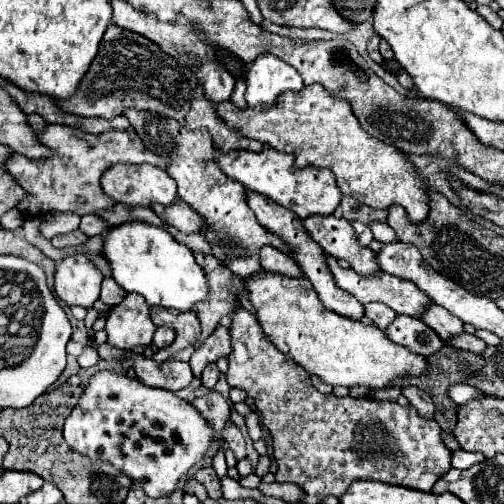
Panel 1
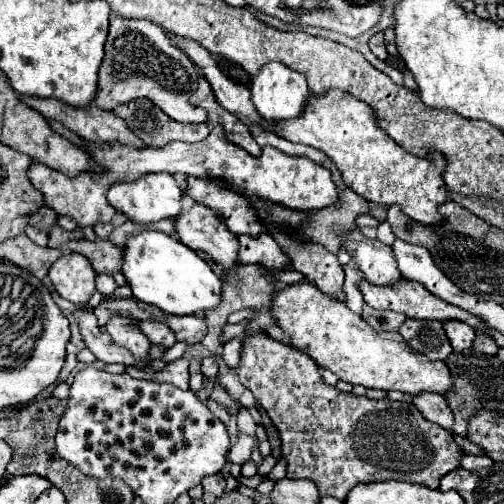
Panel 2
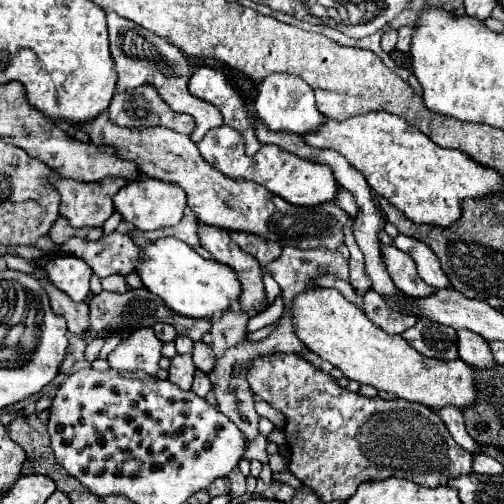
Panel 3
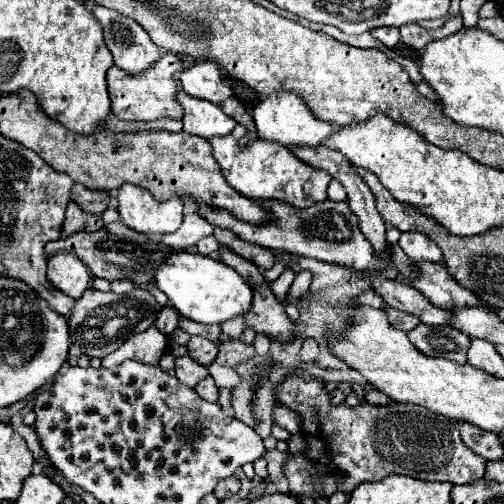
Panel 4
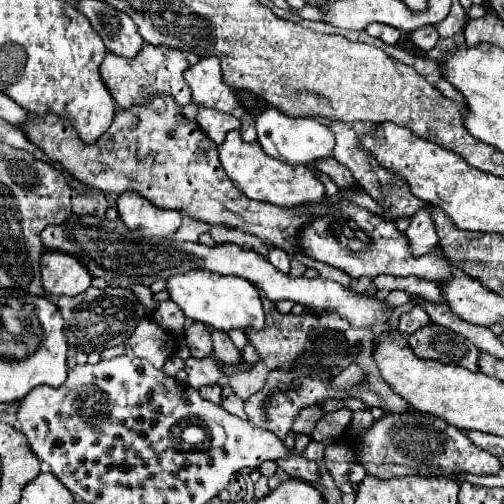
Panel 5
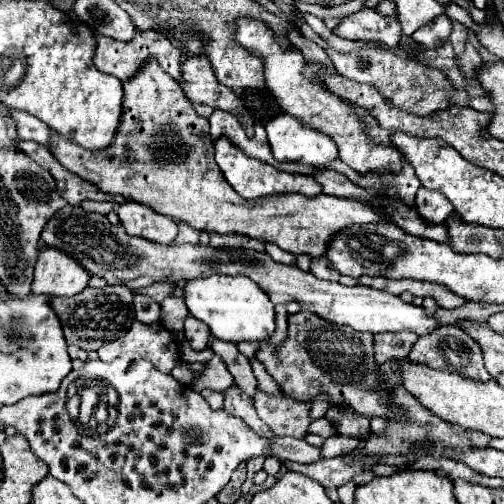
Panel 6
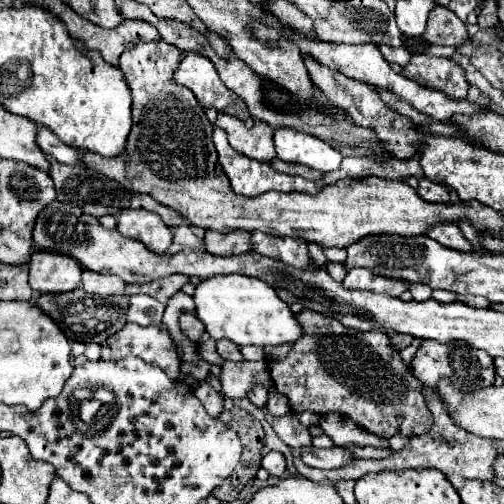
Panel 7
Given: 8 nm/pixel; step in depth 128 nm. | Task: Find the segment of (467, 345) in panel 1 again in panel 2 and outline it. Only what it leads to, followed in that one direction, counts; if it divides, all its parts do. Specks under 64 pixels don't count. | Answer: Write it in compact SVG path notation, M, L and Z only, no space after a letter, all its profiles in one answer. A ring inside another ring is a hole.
M480 334L478 340L476 340L476 344L474 344L474 350L476 352L484 352L488 356L496 356L498 354L498 344L494 342L494 338L490 338L486 334Z

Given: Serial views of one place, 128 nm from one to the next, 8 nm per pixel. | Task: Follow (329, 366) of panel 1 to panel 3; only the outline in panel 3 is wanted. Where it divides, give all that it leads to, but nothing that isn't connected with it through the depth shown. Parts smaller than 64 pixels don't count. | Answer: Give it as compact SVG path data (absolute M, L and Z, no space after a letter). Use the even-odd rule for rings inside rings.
M314 288L298 298L294 298L294 328L298 338L322 360L334 364L336 368L342 370L342 374L350 380L356 380L360 384L374 386L376 390L384 390L388 394L394 394L396 398L408 400L408 402L420 402L432 410L444 408L444 406L454 406L454 408L468 408L476 406L478 402L478 390L476 390L476 380L474 380L474 368L464 364L462 360L438 360L438 358L426 358L420 352L416 352L402 336L388 334L382 328L378 328L362 308L354 306L348 302L338 290L328 290L328 288Z

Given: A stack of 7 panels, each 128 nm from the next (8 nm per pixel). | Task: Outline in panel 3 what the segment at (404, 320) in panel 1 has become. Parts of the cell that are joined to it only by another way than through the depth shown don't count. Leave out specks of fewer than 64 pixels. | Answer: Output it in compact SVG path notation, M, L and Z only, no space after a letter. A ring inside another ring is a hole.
M418 318L418 322L402 332L402 338L410 342L420 354L440 360L456 360L458 358L458 334L454 328L438 324L428 318Z

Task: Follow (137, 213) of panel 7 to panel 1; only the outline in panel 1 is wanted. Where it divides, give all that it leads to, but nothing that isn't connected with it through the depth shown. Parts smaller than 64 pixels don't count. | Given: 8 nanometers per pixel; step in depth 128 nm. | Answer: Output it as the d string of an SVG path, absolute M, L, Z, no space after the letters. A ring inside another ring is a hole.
M116 164L112 166L104 176L102 176L102 188L104 192L116 202L116 204L124 204L128 208L134 206L152 206L152 204L162 204L162 206L170 206L176 202L178 194L176 194L176 182L168 176L166 170L160 170L156 166L132 166L132 164Z

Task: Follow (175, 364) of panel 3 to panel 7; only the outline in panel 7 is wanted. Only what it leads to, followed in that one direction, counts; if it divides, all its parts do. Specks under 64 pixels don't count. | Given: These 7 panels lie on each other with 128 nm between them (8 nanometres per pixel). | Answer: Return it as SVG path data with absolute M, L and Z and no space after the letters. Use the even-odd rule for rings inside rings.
M226 360L222 364L222 392L224 396L230 396L234 400L246 398L248 392L256 386L270 388L272 378L268 372L268 364L264 360L260 362L230 362Z

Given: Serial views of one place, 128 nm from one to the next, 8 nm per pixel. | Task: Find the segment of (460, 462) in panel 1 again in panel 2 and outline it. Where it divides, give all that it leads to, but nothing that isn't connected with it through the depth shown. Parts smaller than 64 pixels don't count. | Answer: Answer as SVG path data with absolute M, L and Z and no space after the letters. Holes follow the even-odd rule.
M466 454L462 458L462 468L466 470L482 470L482 468L492 468L494 466L494 460L488 458L488 456L470 456Z

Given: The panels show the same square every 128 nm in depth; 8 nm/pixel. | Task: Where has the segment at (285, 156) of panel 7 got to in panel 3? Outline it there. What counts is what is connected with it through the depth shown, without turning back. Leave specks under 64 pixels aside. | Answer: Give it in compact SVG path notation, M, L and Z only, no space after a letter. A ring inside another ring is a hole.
M284 74L268 76L260 84L260 90L258 90L258 96L256 96L256 104L254 104L254 116L268 130L294 132L294 134L318 132L326 122L326 118L318 112L318 108L314 104L312 88L308 88L308 84L304 84L304 80L300 80L298 76L284 76Z

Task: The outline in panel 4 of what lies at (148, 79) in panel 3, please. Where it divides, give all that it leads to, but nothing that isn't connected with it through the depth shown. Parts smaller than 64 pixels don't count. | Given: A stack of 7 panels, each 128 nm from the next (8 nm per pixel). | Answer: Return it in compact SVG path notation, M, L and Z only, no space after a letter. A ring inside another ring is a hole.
M94 6L92 14L104 30L104 42L118 68L138 74L164 54L160 48L156 48L156 44L152 44L152 40L148 40L144 28L140 28L140 24L136 24L136 20L130 16L100 6ZM186 92L178 94L180 104L184 108L184 132L196 134L202 138L214 138L214 136L228 136L236 120L226 116L216 104L200 98L192 98Z

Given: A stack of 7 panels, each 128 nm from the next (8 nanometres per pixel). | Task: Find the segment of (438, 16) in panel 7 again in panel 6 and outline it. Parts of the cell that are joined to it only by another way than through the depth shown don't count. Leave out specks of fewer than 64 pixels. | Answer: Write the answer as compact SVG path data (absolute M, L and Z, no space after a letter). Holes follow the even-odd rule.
M442 14L440 18L422 26L412 38L424 48L438 48L450 38L450 34L452 34L452 20L446 14Z

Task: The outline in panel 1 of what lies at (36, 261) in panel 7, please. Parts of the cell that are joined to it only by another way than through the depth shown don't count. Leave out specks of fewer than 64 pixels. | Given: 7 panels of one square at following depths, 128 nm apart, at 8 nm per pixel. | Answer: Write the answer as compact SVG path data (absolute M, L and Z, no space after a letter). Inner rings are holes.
M68 256L56 266L54 290L68 306L92 306L100 298L102 274L86 256Z

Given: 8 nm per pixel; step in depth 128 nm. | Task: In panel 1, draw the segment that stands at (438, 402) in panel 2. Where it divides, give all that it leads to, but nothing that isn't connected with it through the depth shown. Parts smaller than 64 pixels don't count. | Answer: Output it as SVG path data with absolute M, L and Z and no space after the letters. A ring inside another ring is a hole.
M404 386L402 394L408 398L408 402L418 410L420 416L432 420L436 416L436 404L432 402L432 398L428 396L428 392L416 388L416 386Z

